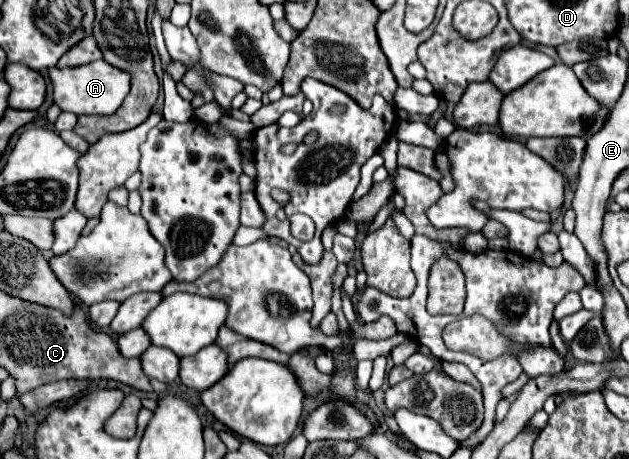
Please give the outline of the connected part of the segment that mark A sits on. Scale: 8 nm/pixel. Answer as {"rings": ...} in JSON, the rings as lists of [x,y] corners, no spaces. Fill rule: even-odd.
{"rings":[[[96,60],[86,66],[76,66],[74,70],[60,70],[60,68],[50,68],[48,76],[52,80],[54,88],[54,104],[58,104],[64,112],[72,112],[76,116],[82,114],[100,114],[100,116],[110,116],[114,114],[124,98],[130,92],[130,72],[120,70],[116,66],[110,66],[104,60]]]}

